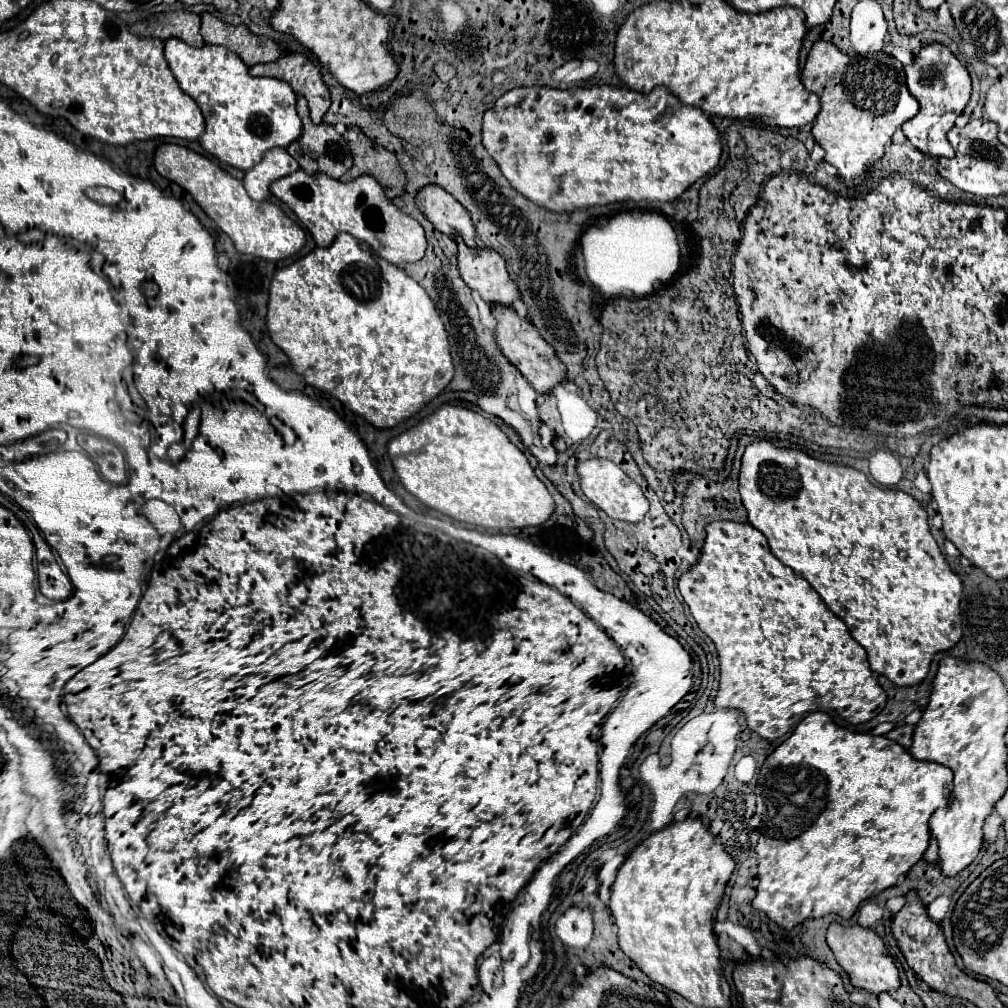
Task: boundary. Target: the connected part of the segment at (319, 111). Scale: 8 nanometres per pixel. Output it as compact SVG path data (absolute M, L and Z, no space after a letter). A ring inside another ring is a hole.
M285 54L277 62L257 64L249 68L251 76L271 76L291 84L295 94L301 94L309 102L311 120L319 124L323 114L329 110L329 90L321 80L319 68L305 54Z

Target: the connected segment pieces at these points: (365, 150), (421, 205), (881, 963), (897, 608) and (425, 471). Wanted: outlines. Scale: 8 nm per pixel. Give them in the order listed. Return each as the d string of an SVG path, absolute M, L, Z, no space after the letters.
M349 126L343 136L353 154L353 166L347 174L343 174L341 180L349 182L361 174L371 174L383 186L387 198L393 200L395 196L399 196L405 188L407 178L395 154L391 154L389 150L367 138L359 126Z
M427 184L417 192L415 206L447 236L459 232L465 238L467 246L477 246L475 242L475 228L469 218L469 212L441 186Z
M831 922L827 928L827 944L833 950L837 962L849 974L853 986L865 988L873 994L891 992L891 990L899 988L899 972L895 968L895 962L889 956L883 940L871 928L863 928L859 924L843 926L839 922Z
M751 442L745 448L745 454L741 458L741 472L739 472L739 494L743 500L743 506L747 508L749 514L749 522L761 530L769 542L771 552L785 564L789 566L797 576L805 578L811 588L821 596L821 600L827 604L827 608L837 614L849 628L851 636L867 650L869 656L869 666L873 672L887 676L891 682L899 684L899 686L911 686L921 682L927 672L929 672L929 664L935 652L939 650L949 650L951 646L955 646L961 638L961 590L963 584L959 580L959 576L949 568L949 564L945 562L945 556L941 554L935 538L929 532L929 524L927 524L927 512L919 506L919 502L895 488L879 488L875 484L871 484L867 480L867 476L851 466L845 464L837 464L837 462L823 462L817 458L807 456L801 450L795 448L783 448L775 442Z
M443 404L413 428L387 444L387 454L401 484L425 506L483 528L525 528L543 524L555 510L545 484L535 476L525 454L485 416Z

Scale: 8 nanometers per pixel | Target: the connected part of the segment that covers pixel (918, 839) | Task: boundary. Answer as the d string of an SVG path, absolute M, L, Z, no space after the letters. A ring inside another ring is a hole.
M825 712L807 714L797 724L793 734L765 758L757 784L755 784L757 814L761 818L761 824L759 824L759 844L755 848L757 860L759 860L759 886L757 886L757 896L753 900L753 908L765 912L773 922L777 922L785 930L791 930L793 926L805 922L807 918L817 918L817 916L825 916L831 912L849 920L857 912L857 908L863 900L897 884L897 878L921 860L923 852L929 846L929 838L931 838L929 818L937 808L941 808L949 802L951 790L953 790L951 782L953 782L953 772L947 770L947 766L941 766L935 762L919 762L901 744L897 744L885 736L873 736L873 734L863 734L863 732L853 732L853 730L841 728Z

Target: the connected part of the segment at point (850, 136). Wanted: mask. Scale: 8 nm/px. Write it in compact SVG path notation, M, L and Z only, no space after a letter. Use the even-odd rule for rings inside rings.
M817 40L805 60L801 82L805 88L809 88L813 94L819 96L821 100L821 112L817 120L813 122L813 138L815 142L827 152L825 162L833 164L839 172L839 178L847 184L853 186L859 176L883 156L885 144L891 140L893 132L901 128L903 122L913 118L919 112L919 102L913 100L905 86L905 70L901 62L897 62L893 56L887 54L863 54L863 56L849 56L843 54L835 44Z

